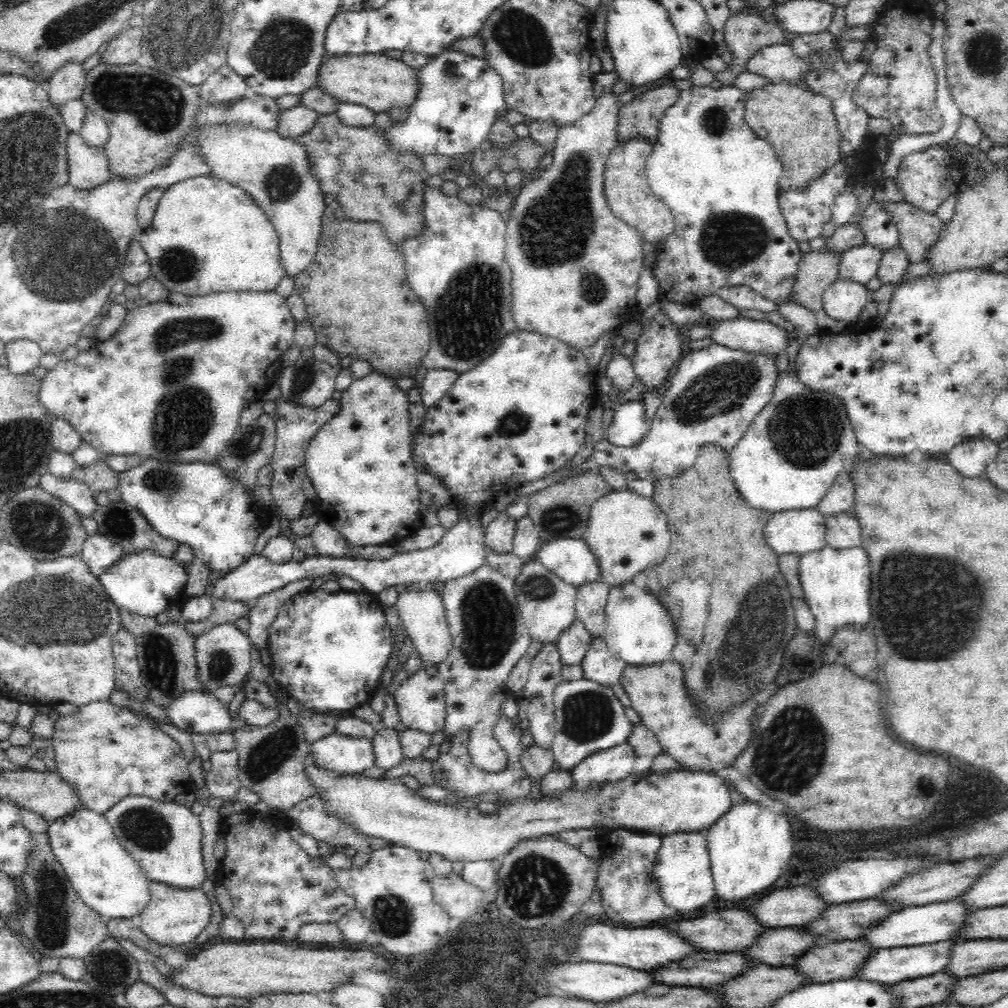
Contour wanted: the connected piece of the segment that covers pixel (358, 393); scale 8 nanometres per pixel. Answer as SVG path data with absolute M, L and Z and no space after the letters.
M372 372L364 376L364 378L353 379L351 385L341 392L340 410L330 419L313 437L308 446L305 455L305 467L308 480L312 482L314 490L316 490L316 513L319 514L321 520L330 523L340 534L344 535L344 539L352 546L370 546L387 544L388 546L397 547L405 538L414 534L416 530L422 527L422 515L420 513L421 499L418 485L416 485L416 476L420 472L415 467L414 460L412 460L413 441L410 439L410 419L415 412L411 403L408 401L407 393L402 391L396 385L396 380L388 378L378 372Z

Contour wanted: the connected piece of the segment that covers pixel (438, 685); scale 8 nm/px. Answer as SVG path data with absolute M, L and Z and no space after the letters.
M422 664L422 668L414 676L402 682L402 686L396 690L393 698L398 704L398 714L400 714L400 720L406 724L406 729L427 732L430 735L444 728L445 687L436 665Z

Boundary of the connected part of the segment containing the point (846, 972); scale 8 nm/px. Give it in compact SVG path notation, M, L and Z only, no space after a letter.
M860 938L827 941L807 949L790 966L812 983L848 980L853 978L858 965L876 950Z

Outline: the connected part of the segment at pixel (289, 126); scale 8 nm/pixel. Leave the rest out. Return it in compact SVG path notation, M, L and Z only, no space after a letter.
M296 105L289 109L283 109L278 118L276 132L287 139L295 139L306 134L314 128L320 114L302 105Z

